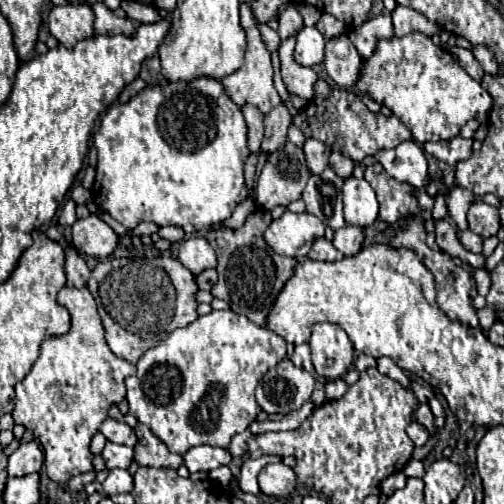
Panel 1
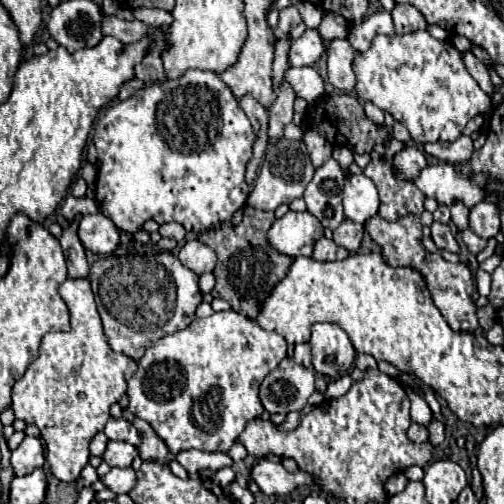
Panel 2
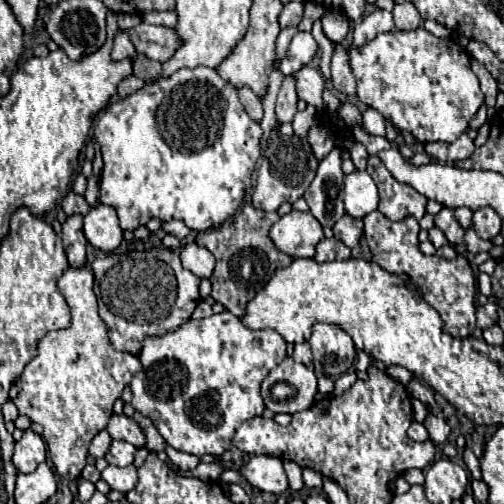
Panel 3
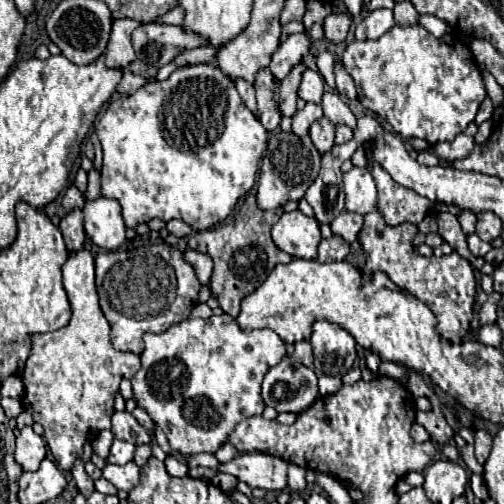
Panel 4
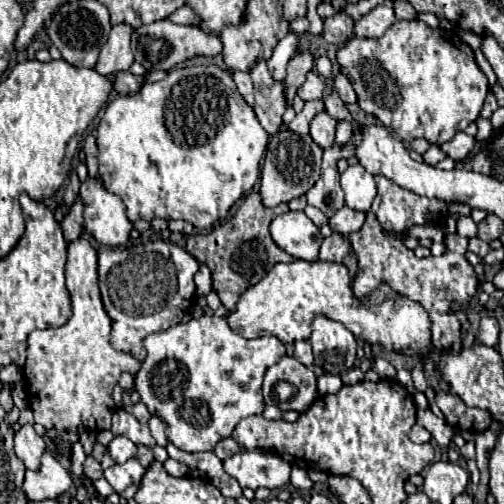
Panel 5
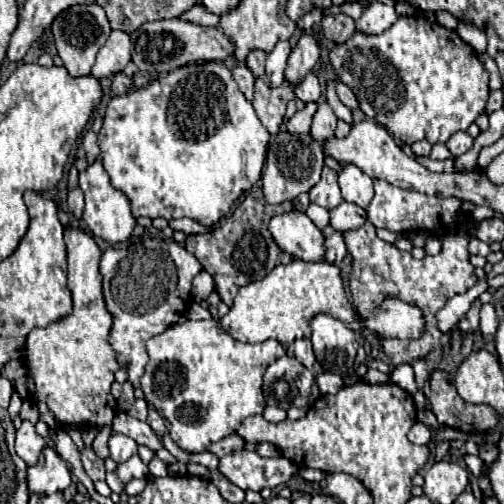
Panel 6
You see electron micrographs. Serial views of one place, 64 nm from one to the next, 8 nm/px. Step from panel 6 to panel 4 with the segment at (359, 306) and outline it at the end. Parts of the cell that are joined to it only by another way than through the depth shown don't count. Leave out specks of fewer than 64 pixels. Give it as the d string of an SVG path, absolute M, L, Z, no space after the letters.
M370 212L364 216L364 228L358 236L364 252L366 252L366 266L364 272L372 274L376 270L386 272L394 284L410 294L414 294L418 300L428 304L432 312L438 318L438 332L442 338L458 344L470 330L472 322L472 306L476 298L476 277L472 265L456 252L450 256L432 256L424 258L416 252L412 246L412 240L416 236L418 228L416 224L398 224L390 226L384 222L380 212Z

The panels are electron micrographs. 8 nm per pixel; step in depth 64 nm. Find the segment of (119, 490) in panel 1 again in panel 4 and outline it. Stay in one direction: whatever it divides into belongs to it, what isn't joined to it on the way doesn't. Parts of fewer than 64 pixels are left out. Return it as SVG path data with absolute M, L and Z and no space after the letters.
M128 462L124 466L116 466L116 464L106 464L106 468L102 470L102 476L114 484L118 490L126 490L130 492L136 486L136 480L140 478L140 468L134 462Z

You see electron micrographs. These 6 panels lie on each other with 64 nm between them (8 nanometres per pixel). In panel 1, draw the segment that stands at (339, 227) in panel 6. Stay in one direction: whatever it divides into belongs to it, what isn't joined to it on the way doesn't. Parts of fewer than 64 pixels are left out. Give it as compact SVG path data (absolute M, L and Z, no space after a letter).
M346 224L344 228L336 230L332 242L334 242L336 250L342 252L344 256L354 256L354 254L358 254L360 248L362 248L364 232L362 232L362 228L358 228L358 226Z

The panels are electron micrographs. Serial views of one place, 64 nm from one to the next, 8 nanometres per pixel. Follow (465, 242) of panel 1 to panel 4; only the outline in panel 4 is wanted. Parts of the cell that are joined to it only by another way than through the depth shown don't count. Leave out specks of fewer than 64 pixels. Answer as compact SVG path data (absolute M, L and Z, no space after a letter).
M468 234L468 248L474 256L484 256L492 246L488 242L482 242L476 234Z

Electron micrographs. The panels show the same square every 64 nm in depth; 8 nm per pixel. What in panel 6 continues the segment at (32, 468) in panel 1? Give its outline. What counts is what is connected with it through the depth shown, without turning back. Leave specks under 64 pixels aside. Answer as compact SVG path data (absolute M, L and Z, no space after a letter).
M24 420L22 426L16 430L16 454L28 464L34 466L44 450L44 438L36 434L34 424Z

